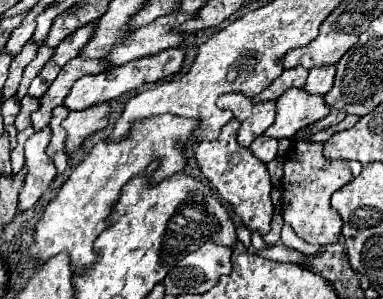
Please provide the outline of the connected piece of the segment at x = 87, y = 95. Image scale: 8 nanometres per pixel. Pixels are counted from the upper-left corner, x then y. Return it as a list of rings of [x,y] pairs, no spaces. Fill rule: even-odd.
[[[170,48],[170,50],[164,50],[160,54],[154,54],[154,56],[148,56],[148,58],[142,58],[142,60],[134,60],[130,64],[124,64],[124,66],[116,66],[112,68],[110,72],[102,72],[102,74],[96,74],[96,76],[84,76],[82,80],[78,80],[68,98],[64,100],[64,104],[70,108],[70,110],[86,110],[88,106],[94,106],[98,102],[108,102],[124,92],[132,92],[136,88],[140,88],[142,84],[146,82],[158,82],[158,80],[164,80],[172,74],[178,74],[182,70],[182,64],[184,64],[184,50],[180,48]]]

